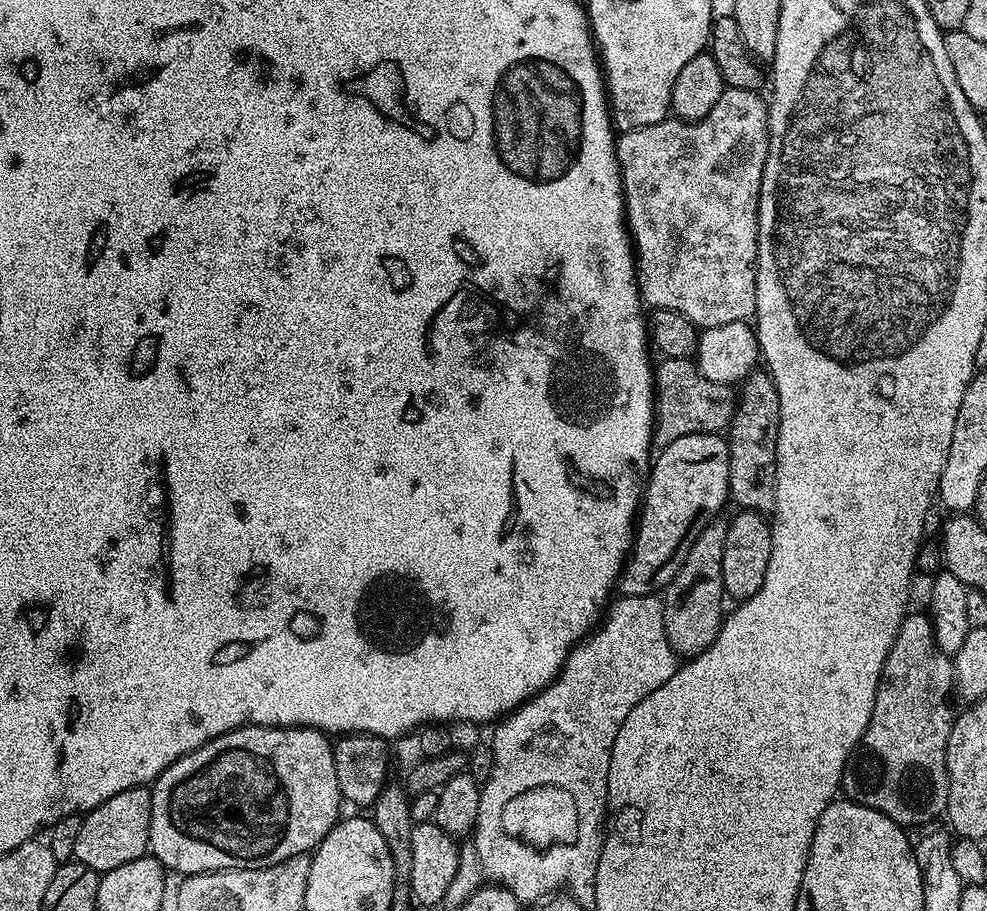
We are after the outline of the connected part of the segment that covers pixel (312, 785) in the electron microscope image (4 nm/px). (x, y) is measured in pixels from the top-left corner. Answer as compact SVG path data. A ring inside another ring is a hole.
M249 724L246 728L236 728L233 732L207 740L201 748L174 762L151 785L152 817L150 818L150 838L148 846L169 873L180 872L184 876L197 876L199 872L225 872L231 868L269 868L294 858L311 853L317 844L323 842L328 831L341 819L342 797L338 790L338 773L334 770L333 741L316 728L267 728L261 724Z

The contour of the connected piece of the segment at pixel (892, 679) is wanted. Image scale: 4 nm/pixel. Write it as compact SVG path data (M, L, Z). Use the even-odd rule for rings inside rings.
M915 610L909 611L904 617L902 626L898 630L898 634L894 638L894 646L890 646L888 657L884 663L884 669L880 675L880 685L878 686L878 694L874 698L874 710L870 714L870 722L864 731L864 737L860 743L856 745L856 751L852 753L851 760L844 770L844 782L842 792L847 799L853 800L856 804L861 804L867 808L878 810L882 814L889 816L892 821L901 826L909 826L908 824L928 824L931 820L936 820L945 815L948 810L948 771L946 770L946 738L950 738L950 730L954 719L954 708L952 712L952 700L954 701L954 681L956 679L956 671L952 669L953 657L947 656L938 646L938 642L934 638L934 630L932 629L932 617Z

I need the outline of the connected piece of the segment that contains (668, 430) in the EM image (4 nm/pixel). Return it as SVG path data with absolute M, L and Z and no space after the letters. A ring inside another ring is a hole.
M664 358L654 368L654 440L663 446L674 442L674 438L686 438L686 434L699 432L723 433L732 422L736 409L736 396L733 389L726 384L710 382L696 367L691 359Z

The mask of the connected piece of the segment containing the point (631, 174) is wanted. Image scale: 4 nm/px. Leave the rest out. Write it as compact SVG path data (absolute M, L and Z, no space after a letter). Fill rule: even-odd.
M725 87L724 93L714 102L710 114L701 120L669 118L620 132L616 142L616 161L620 164L620 182L624 188L624 215L634 245L636 283L640 286L643 303L649 309L665 308L682 314L697 329L726 326L726 322L747 321L756 315L756 255L758 254L758 202L762 190L762 170L768 153L768 105L759 91Z

